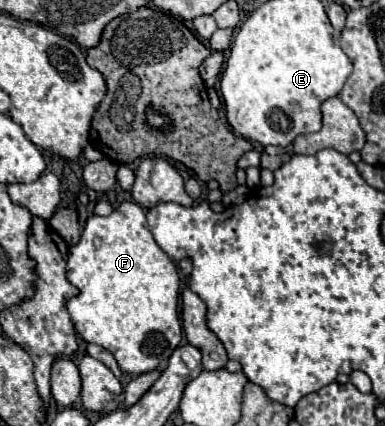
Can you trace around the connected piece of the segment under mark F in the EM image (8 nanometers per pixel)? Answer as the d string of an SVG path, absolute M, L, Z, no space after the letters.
M124 201L108 217L88 217L78 245L70 247L68 279L80 289L80 295L68 301L68 313L74 329L86 343L96 343L108 349L116 357L118 365L130 375L166 367L168 357L182 341L178 315L180 277L174 261L156 245L146 223L146 213L138 203Z

